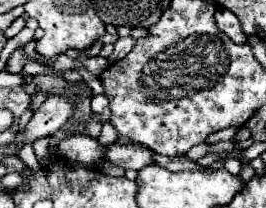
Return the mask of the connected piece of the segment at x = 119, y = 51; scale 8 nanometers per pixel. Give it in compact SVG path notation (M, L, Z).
M128 36L128 38L120 38L120 40L114 44L114 52L112 52L112 56L110 56L108 60L110 60L110 62L122 60L122 58L134 48L134 44L136 44L136 38L132 38L132 36Z

